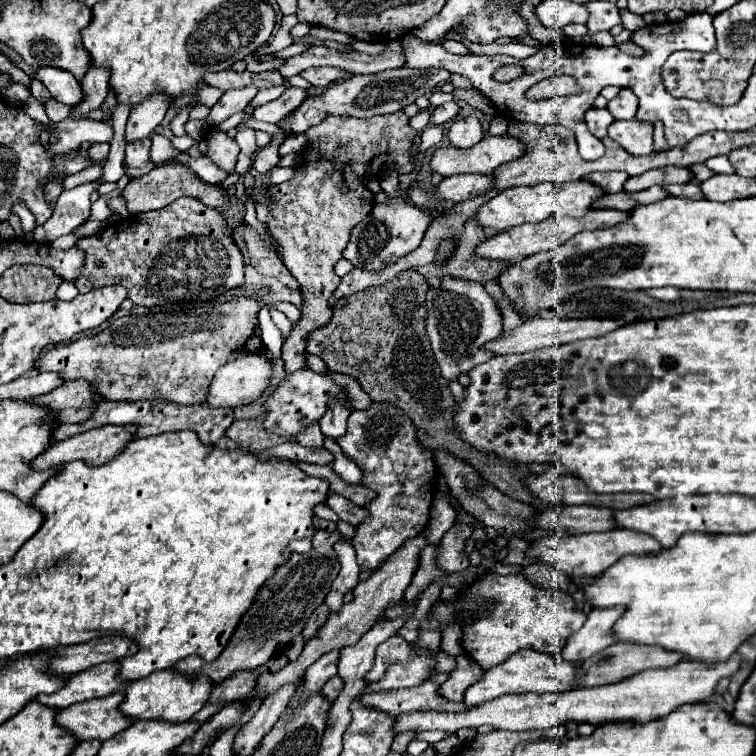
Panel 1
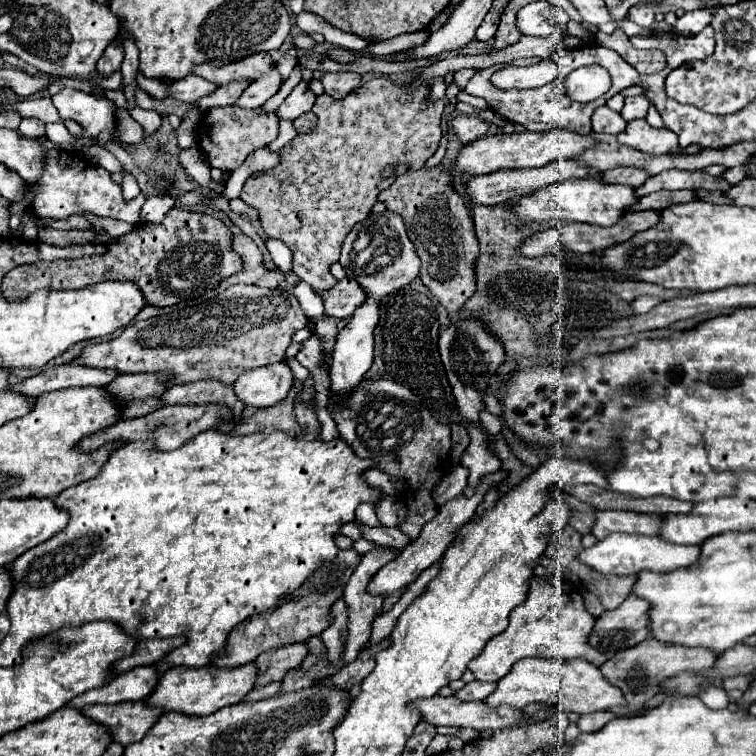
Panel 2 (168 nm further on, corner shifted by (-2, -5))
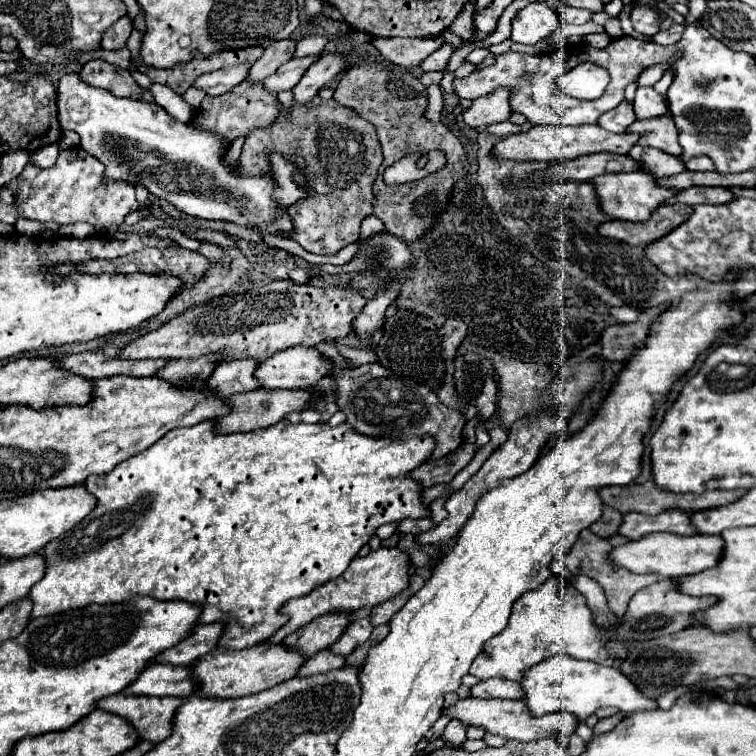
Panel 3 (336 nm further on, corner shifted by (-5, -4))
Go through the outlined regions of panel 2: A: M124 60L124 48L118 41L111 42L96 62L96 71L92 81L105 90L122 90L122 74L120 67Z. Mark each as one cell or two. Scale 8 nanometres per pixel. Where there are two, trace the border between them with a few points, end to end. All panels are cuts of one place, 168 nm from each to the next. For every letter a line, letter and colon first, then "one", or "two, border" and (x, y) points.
A: two, border (96, 71), (105, 77), (117, 70), (119, 71)

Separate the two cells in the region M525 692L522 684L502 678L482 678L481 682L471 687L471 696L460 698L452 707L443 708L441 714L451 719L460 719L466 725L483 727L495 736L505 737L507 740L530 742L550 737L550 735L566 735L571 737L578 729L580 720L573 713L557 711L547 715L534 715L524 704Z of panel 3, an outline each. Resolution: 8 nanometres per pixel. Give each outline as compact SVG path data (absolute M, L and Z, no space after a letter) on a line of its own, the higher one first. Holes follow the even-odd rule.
M482 678L481 682L471 687L471 697L478 699L523 700L524 696L521 683L502 678Z
M475 697L460 698L452 707L443 708L441 714L449 716L451 719L460 719L466 725L483 727L495 736L505 737L507 740L518 740L530 742L534 740L550 737L550 735L566 735L571 737L578 729L580 720L573 713L557 711L547 713L547 715L534 715L523 700L510 699L478 699Z

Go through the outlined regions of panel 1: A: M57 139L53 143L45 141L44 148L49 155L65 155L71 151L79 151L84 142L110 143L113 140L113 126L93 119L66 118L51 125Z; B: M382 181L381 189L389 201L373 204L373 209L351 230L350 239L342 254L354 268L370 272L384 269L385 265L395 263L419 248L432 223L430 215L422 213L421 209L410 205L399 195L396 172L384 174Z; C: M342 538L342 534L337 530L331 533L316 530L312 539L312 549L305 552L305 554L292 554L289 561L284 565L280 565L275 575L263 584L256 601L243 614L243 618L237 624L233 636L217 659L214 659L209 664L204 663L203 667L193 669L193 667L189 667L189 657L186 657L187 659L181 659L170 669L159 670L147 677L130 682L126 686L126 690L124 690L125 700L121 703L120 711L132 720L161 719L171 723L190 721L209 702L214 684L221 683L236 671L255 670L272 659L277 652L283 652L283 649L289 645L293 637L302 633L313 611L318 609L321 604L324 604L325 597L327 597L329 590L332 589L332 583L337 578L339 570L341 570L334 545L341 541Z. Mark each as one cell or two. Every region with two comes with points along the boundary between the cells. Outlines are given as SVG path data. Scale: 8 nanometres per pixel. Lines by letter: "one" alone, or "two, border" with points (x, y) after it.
A: one
B: one
C: two, border (173, 667), (178, 672), (184, 674), (205, 673), (214, 683)

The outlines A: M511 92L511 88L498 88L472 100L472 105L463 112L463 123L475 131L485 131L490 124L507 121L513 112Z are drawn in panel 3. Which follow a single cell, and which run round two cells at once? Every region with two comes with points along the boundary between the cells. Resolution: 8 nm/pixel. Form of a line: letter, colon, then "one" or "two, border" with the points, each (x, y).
A: one

